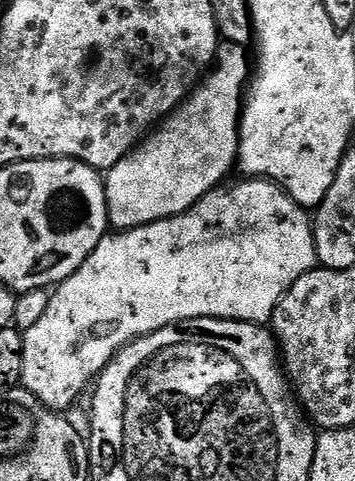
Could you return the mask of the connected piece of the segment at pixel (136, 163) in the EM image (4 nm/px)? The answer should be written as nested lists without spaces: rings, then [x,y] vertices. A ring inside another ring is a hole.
[[[220,43],[210,75],[142,143],[132,148],[125,158],[121,158],[117,166],[106,169],[107,223],[112,229],[128,232],[130,228],[145,228],[158,220],[173,218],[191,209],[214,188],[220,187],[231,168],[233,172],[239,159],[239,121],[243,114],[245,89],[249,84],[247,51],[242,44]]]

